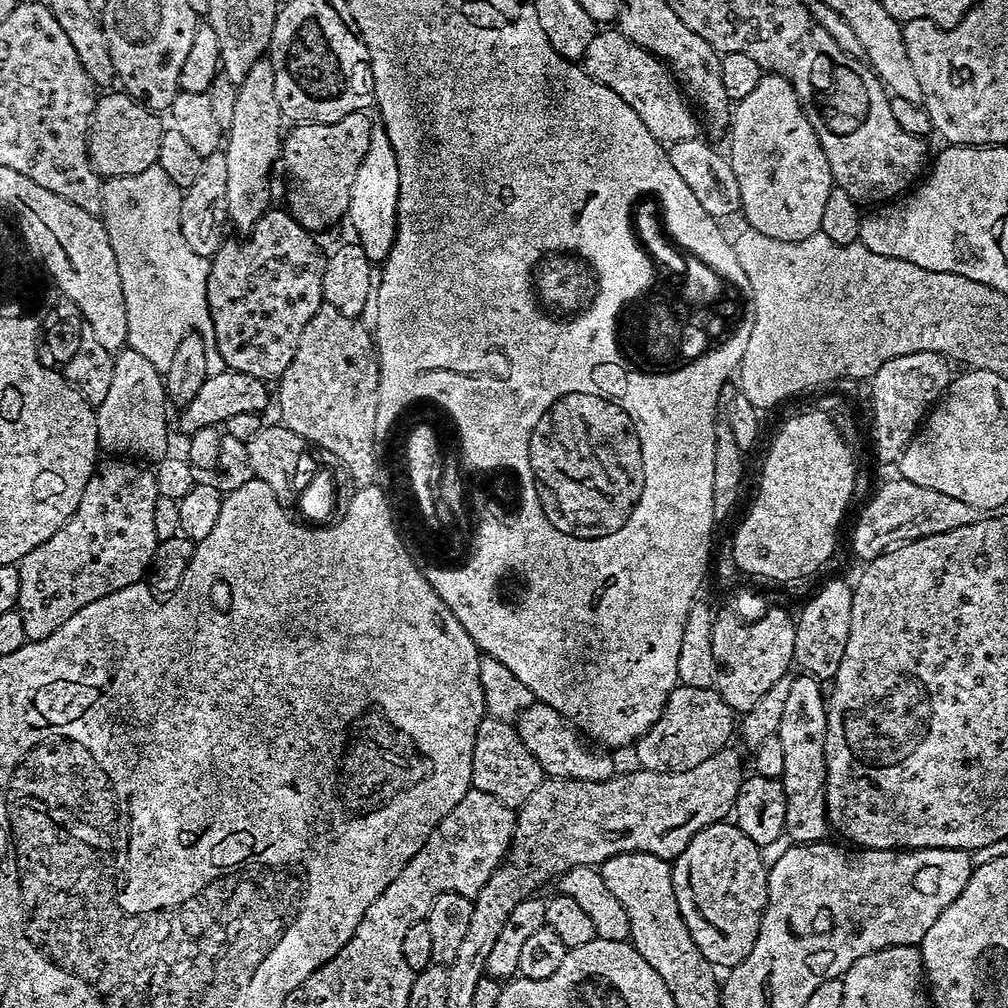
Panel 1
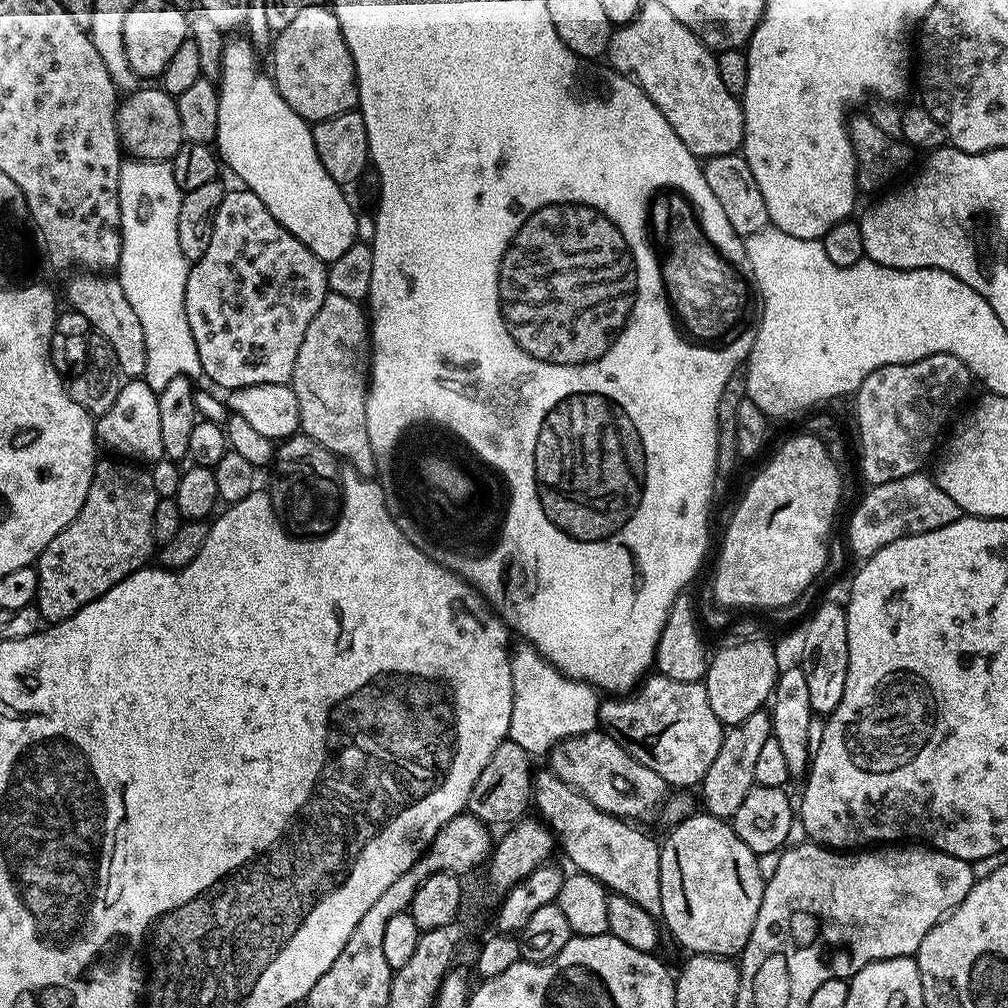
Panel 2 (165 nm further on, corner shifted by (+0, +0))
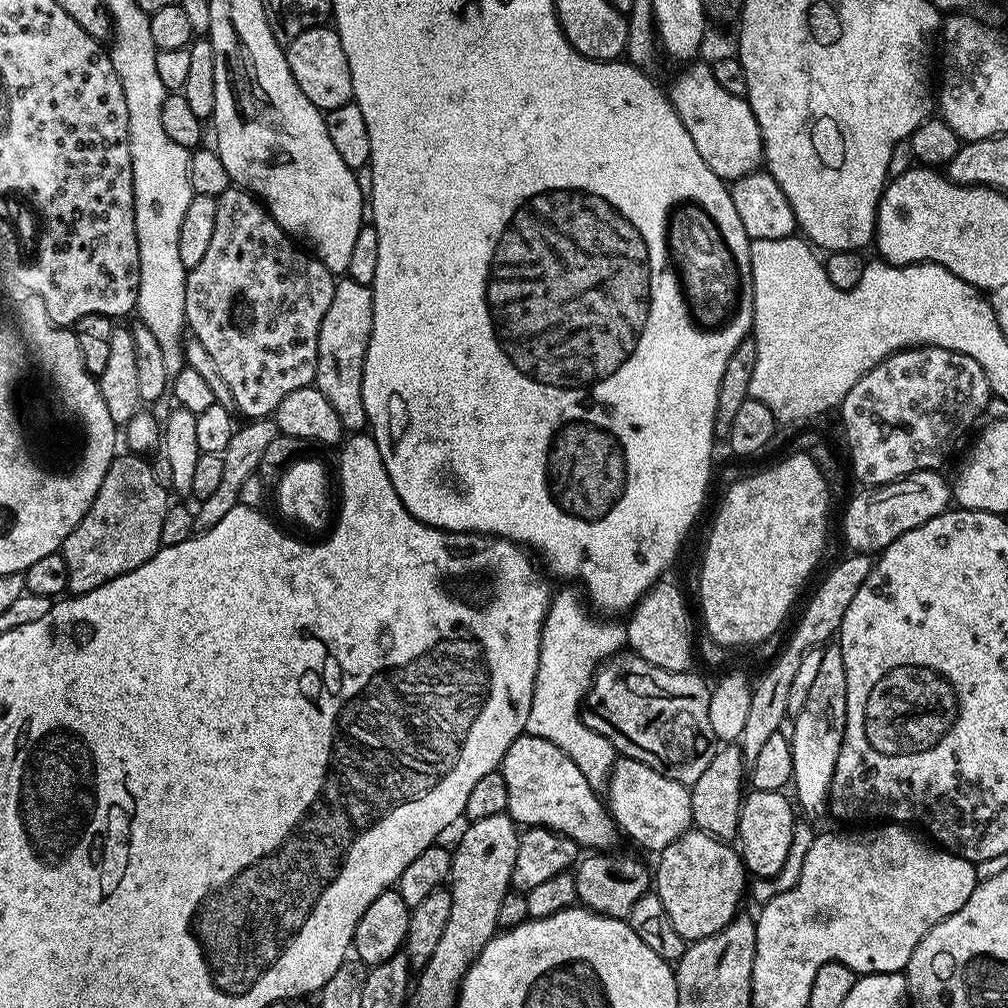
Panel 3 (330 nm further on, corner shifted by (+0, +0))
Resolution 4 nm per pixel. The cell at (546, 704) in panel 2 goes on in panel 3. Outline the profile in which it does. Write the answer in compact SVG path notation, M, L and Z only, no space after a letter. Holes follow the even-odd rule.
M564 588L560 593L551 597L548 613L542 626L540 635L540 653L538 654L538 670L534 678L534 698L530 702L530 718L526 718L525 733L538 738L546 738L546 742L554 742L558 750L562 750L582 770L586 782L590 782L592 789L600 790L605 787L608 775L616 765L618 753L616 748L602 734L590 730L590 726L584 724L582 705L585 703L588 689L592 687L592 678L596 675L596 669L606 660L611 660L628 643L628 630L623 623L603 624L600 620L591 620L584 613L580 600Z

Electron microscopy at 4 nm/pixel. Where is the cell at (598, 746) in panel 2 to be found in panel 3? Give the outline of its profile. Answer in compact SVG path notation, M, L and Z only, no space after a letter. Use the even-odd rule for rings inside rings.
M617 759L606 781L606 807L616 822L617 829L624 832L640 848L659 854L670 842L677 840L684 832L693 827L692 793L689 785L674 782L650 770L637 760Z

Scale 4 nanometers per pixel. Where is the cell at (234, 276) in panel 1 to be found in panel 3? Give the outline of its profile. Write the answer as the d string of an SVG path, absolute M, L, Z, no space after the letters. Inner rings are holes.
M229 186L216 197L214 234L206 255L187 273L184 303L187 327L218 366L233 395L235 411L241 412L244 418L271 417L286 394L309 387L316 378L318 330L322 318L326 318L326 310L330 310L336 280L321 260L303 247L295 246L300 247L280 229L275 218L251 192Z

